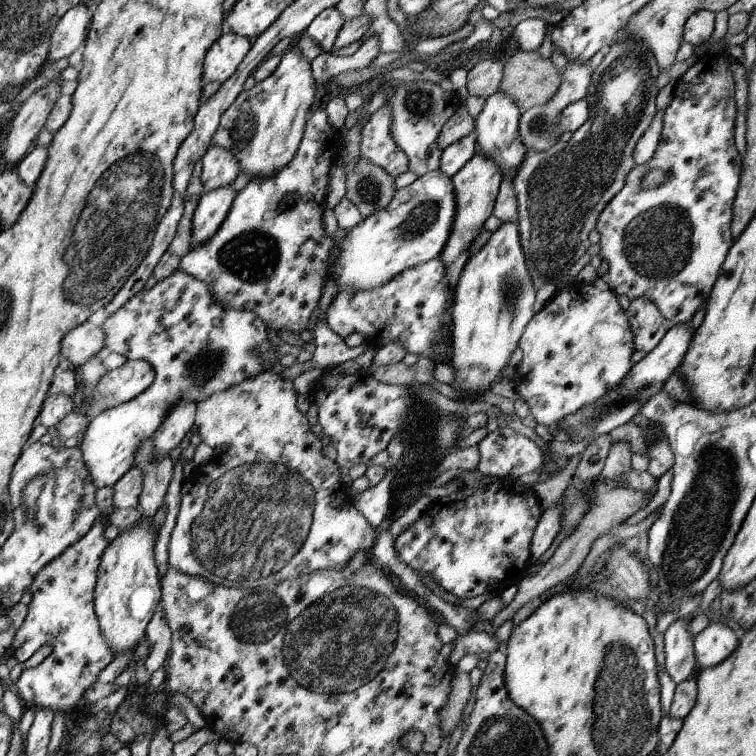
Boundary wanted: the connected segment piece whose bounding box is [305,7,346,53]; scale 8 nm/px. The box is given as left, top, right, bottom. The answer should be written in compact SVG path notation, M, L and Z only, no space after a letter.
M330 7L312 20L305 33L320 45L324 53L330 53L345 22L340 11L335 7Z

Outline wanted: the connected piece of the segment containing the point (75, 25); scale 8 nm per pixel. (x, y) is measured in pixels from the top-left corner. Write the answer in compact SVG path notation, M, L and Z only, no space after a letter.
M81 2L72 7L52 32L49 63L55 63L60 58L68 58L82 42L85 42L86 28L92 20L92 13L87 5L88 3Z

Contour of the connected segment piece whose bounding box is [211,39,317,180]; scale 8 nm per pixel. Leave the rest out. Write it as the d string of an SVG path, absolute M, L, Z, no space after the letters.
M295 39L276 71L236 97L212 135L212 145L231 152L239 161L240 171L251 175L251 180L267 179L282 171L295 158L298 144L303 140L306 114L314 104L317 85L311 62L299 53L294 43Z

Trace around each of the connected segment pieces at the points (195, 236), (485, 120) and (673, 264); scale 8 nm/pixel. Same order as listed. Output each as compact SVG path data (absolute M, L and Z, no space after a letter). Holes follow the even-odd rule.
M233 184L200 196L192 219L191 250L208 242L218 232L235 196Z
M498 90L498 92L485 99L482 112L475 117L474 132L476 133L478 152L494 161L501 169L503 179L512 182L517 175L516 171L520 168L520 164L512 162L512 160L508 162L508 158L496 158L496 154L502 152L502 150L508 150L516 140L519 140L518 138L521 138L519 133L521 114L519 106L516 106L516 103L508 95Z
M706 52L703 57L697 59L697 61L680 76L673 86L672 100L667 106L666 110L661 112L661 118L659 120L662 123L661 137L657 144L657 150L654 151L654 156L648 162L643 165L636 165L632 167L632 170L627 174L624 186L620 189L620 192L608 202L606 208L600 213L595 228L600 233L600 253L599 256L602 260L606 260L608 264L608 271L606 273L606 282L610 287L610 290L617 296L626 296L630 302L636 300L637 297L645 297L653 302L661 315L669 320L671 326L681 325L690 322L696 311L702 304L706 303L711 290L714 288L714 283L720 274L723 262L727 257L730 247L735 241L731 233L731 220L733 217L733 200L735 199L737 188L740 180L741 173L741 155L736 144L734 143L734 121L736 116L736 101L734 100L734 81L732 78L732 72L730 70L730 60L734 63L736 60L732 56L728 56L729 60L716 59L715 56ZM652 168L660 168L669 174L669 179L661 184L659 187L650 190L641 190L640 182L641 178Z

